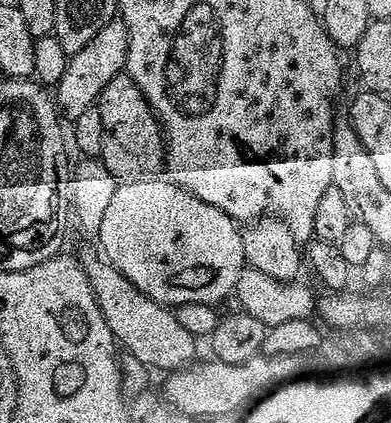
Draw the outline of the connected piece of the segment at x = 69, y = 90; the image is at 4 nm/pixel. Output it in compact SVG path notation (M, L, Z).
M123 21L111 22L82 52L71 55L66 76L62 76L59 86L55 87L54 97L57 107L65 119L74 120L86 112L86 108L97 105L110 80L117 78L119 74L125 73L128 65L128 29L124 27Z

